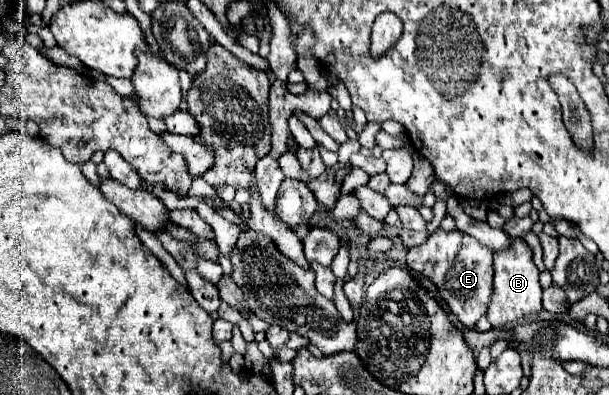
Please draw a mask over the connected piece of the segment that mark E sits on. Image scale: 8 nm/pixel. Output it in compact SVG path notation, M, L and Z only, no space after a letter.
M437 228L431 238L407 252L407 268L429 278L441 290L441 298L449 304L449 310L457 314L457 318L467 326L473 328L477 320L487 312L491 288L493 288L493 260L491 250L479 246L477 240L471 236L453 230L445 232Z

